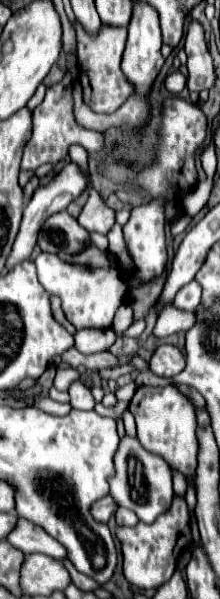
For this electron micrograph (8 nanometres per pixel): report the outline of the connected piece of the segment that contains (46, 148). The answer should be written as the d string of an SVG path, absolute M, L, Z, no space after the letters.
M66 73L64 79L52 87L48 87L44 101L34 109L34 129L32 137L24 149L22 167L40 167L44 163L58 163L68 157L70 145L82 145L86 151L102 151L104 135L100 131L92 131L82 127L74 117L74 99L72 99L72 75Z

